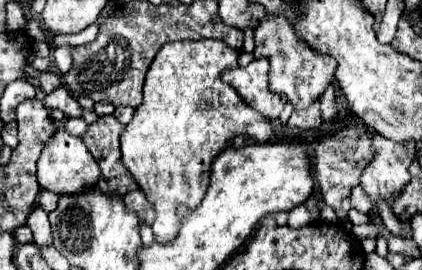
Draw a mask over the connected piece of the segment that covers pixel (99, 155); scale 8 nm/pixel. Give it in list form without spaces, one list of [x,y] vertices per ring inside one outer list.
[[[104,115],[96,123],[88,125],[82,141],[88,151],[100,165],[102,177],[98,181],[98,189],[106,195],[126,195],[128,191],[138,189],[132,175],[124,169],[120,159],[120,133],[124,125],[116,121],[114,115]]]

